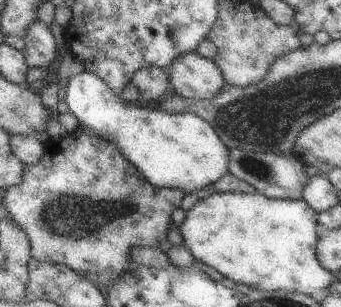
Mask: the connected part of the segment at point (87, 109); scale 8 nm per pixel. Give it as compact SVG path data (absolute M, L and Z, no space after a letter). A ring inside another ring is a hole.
M88 71L73 76L63 90L67 95L64 108L73 113L91 133L116 147L155 188L177 189L187 196L215 184L228 173L229 148L198 115L172 114L139 102L131 104Z

